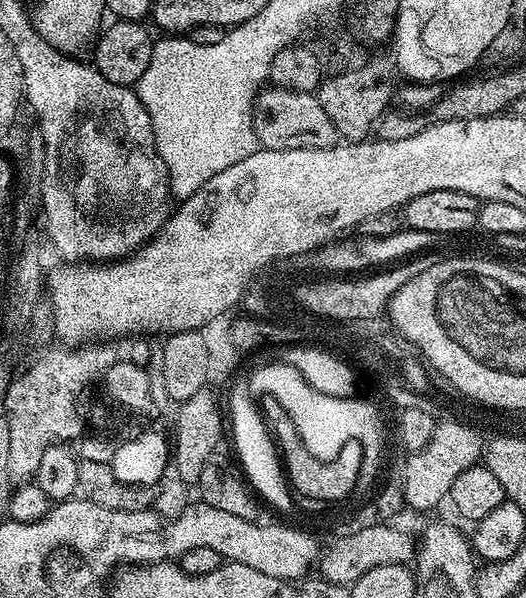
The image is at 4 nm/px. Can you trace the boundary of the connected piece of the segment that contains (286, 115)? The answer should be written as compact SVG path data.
M267 85L255 96L255 142L268 151L285 149L326 149L340 142L329 113L321 107L318 94L309 91L287 91Z

